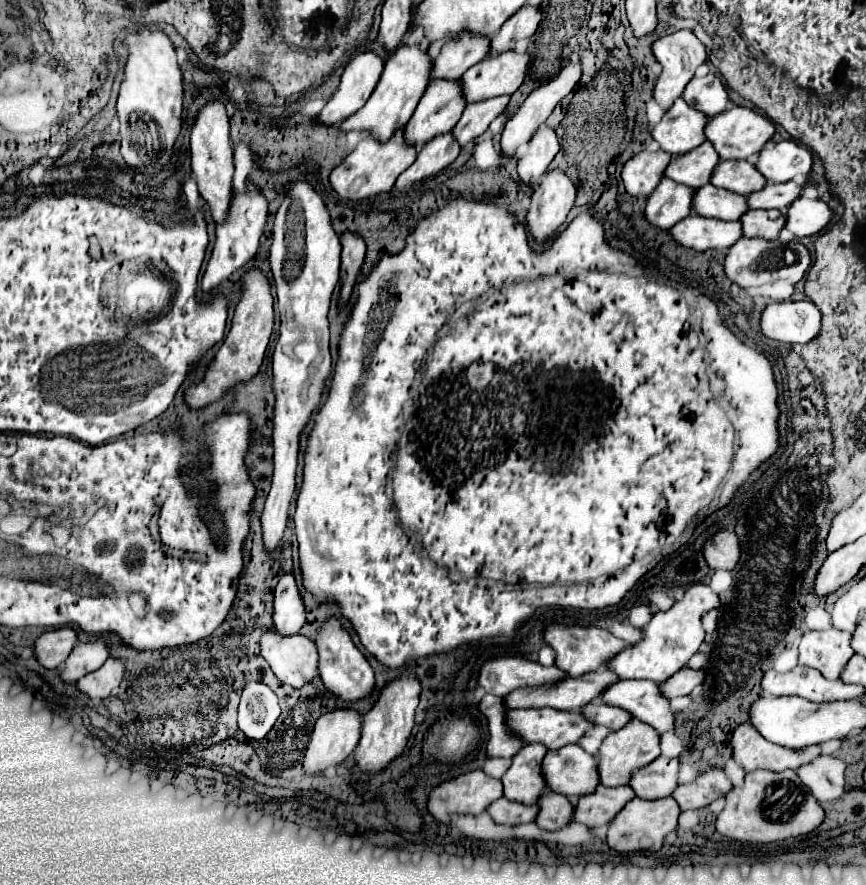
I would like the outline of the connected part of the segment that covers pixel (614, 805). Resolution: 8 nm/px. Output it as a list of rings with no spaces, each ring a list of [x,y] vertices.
[[[598,785],[598,791],[594,795],[582,795],[582,799],[574,805],[574,823],[584,823],[586,827],[600,827],[608,825],[608,821],[634,797],[634,791],[630,787],[604,787]]]

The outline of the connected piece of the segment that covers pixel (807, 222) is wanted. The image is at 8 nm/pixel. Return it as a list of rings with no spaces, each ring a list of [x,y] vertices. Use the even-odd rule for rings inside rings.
[[[800,195],[790,205],[790,209],[784,209],[784,211],[786,211],[784,229],[794,233],[796,237],[820,233],[832,221],[832,211],[828,209],[828,205],[806,195]]]

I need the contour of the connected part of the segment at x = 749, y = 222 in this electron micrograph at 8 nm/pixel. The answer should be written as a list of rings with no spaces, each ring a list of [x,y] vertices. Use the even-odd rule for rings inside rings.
[[[778,209],[770,211],[748,211],[740,219],[742,235],[744,237],[762,237],[762,239],[776,239],[778,231],[784,225],[784,215]]]

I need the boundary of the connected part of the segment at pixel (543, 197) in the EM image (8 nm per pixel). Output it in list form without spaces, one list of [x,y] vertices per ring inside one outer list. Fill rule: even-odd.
[[[558,169],[544,173],[538,191],[532,193],[532,205],[526,213],[528,233],[544,245],[566,221],[576,197],[574,183]]]

